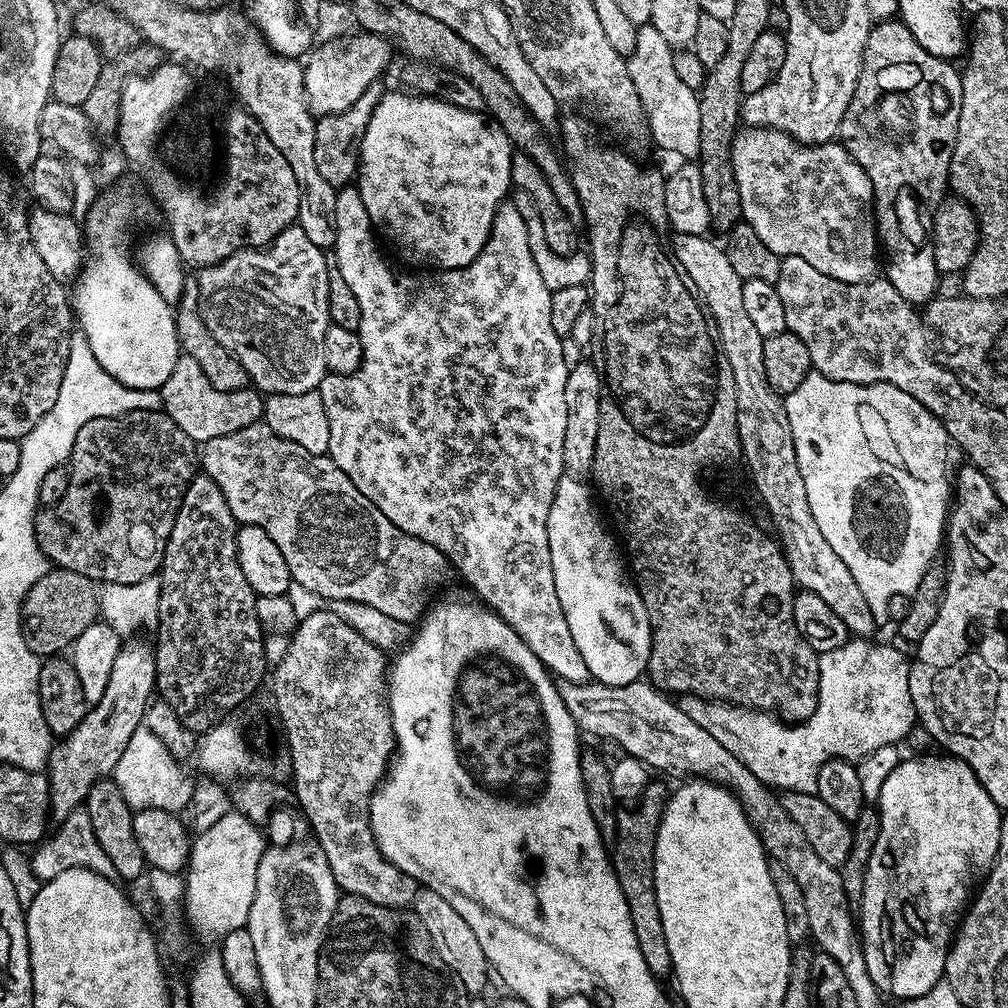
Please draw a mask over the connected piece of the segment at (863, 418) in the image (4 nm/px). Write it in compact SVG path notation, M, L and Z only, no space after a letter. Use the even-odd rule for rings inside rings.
M812 370L789 396L783 397L786 418L790 418L790 430L794 434L794 450L798 470L802 472L802 482L806 484L806 498L810 498L810 510L814 514L814 522L818 522L818 530L822 530L822 538L830 542L830 550L846 562L850 574L854 574L854 582L858 582L858 590L866 598L866 602L873 614L887 613L888 603L894 594L902 594L910 597L918 584L922 581L923 575L936 560L936 550L941 549L942 537L946 532L946 521L950 507L950 472L948 476L948 448L950 441L948 432L942 426L930 410L918 402L906 390L898 390L898 386L889 384L851 384L850 382L838 382L826 378L822 373Z

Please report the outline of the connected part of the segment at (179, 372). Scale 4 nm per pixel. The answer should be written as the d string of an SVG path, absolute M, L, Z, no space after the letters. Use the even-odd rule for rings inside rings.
M180 355L176 360L174 370L170 370L170 378L159 388L162 410L192 440L207 442L214 438L222 438L222 434L234 434L234 430L242 430L246 426L257 423L263 417L265 397L251 387L237 392L218 390L210 386L210 378L202 374L202 366L194 362L194 358Z

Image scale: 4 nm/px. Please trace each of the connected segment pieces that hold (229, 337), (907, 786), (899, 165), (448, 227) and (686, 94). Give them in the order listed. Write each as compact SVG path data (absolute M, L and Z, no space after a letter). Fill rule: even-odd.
M293 226L282 230L282 234L263 248L243 248L222 262L199 269L194 300L202 314L202 322L206 322L206 330L210 330L226 350L236 354L249 381L261 393L280 395L314 391L329 375L323 343L330 325L330 260L324 256L327 256L325 249L314 246L301 228Z
M951 754L940 755L944 756L916 756L913 760L901 759L897 768L892 770L890 776L886 778L886 782L882 783L881 796L878 801L880 833L878 834L878 842L874 846L874 854L870 854L870 862L864 879L864 893L858 905L858 936L864 949L866 970L885 997L897 996L897 1001L900 1002L914 998L918 994L926 994L926 990L930 990L935 984L941 983L944 976L944 963L948 957L948 950L954 939L954 933L962 919L962 913L965 911L974 889L991 870L1000 845L1002 810L993 802L990 794L986 794L982 782L966 761Z
M900 18L873 23L866 38L862 70L854 98L840 123L839 143L862 166L870 178L876 230L882 245L882 256L888 259L887 280L894 290L913 306L927 305L937 295L938 273L930 239L932 215L938 202L949 191L950 158L958 138L959 110L962 109L963 78L955 63L928 53L918 44Z
M407 90L399 91L385 91L381 95L378 106L374 106L374 114L370 114L370 126L366 126L366 134L362 138L358 187L362 202L366 202L366 214L370 214L373 229L383 239L385 236L412 263L409 265L431 266L436 270L465 268L470 266L470 262L474 262L474 258L478 258L478 254L482 254L488 241L488 235L492 233L492 223L496 217L496 211L500 209L501 204L505 203L506 197L513 187L513 145L510 143L508 135L502 130L502 126L485 115L484 112L471 112L465 108L448 104L445 100L438 100L435 96L418 96Z
M651 22L637 27L634 50L626 59L630 82L634 82L634 90L638 90L642 102L647 135L652 135L653 142L664 152L684 156L680 158L699 157L702 130L702 121L698 119L700 97L697 89L686 86L682 78L678 78L674 70L674 49Z

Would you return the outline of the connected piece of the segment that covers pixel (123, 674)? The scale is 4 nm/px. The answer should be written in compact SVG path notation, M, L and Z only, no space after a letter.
M140 638L121 643L110 682L106 682L106 694L89 707L86 718L82 718L76 729L63 737L49 754L46 775L53 805L65 804L68 810L81 807L88 799L89 790L99 780L113 775L130 738L141 728L143 715L148 712L156 692L156 654L149 645L147 648L136 639Z

